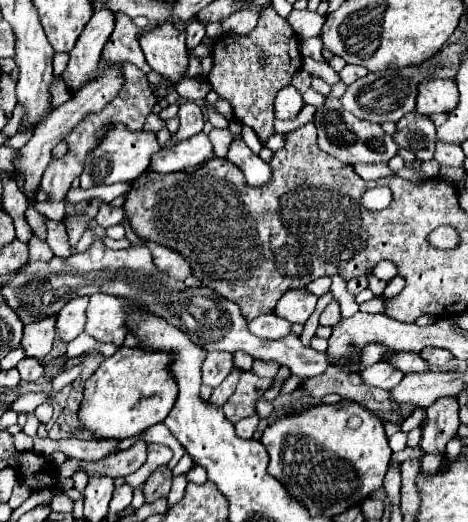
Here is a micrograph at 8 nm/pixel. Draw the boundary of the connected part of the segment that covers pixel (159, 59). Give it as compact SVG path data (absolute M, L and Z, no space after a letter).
M160 25L140 37L140 47L148 65L164 79L178 83L186 77L188 49L184 31L178 31L174 25Z

